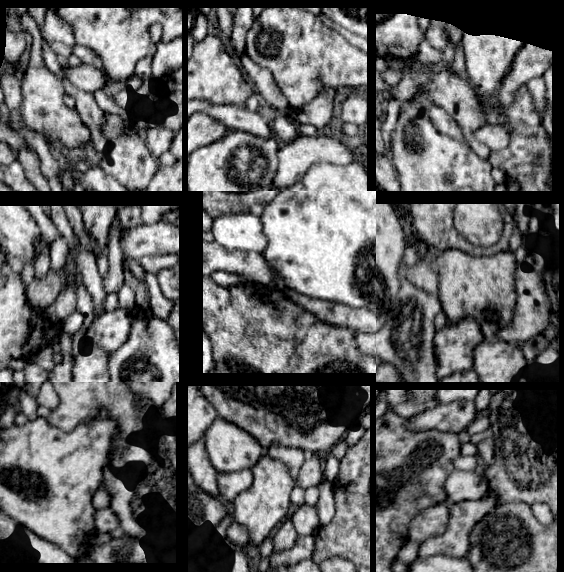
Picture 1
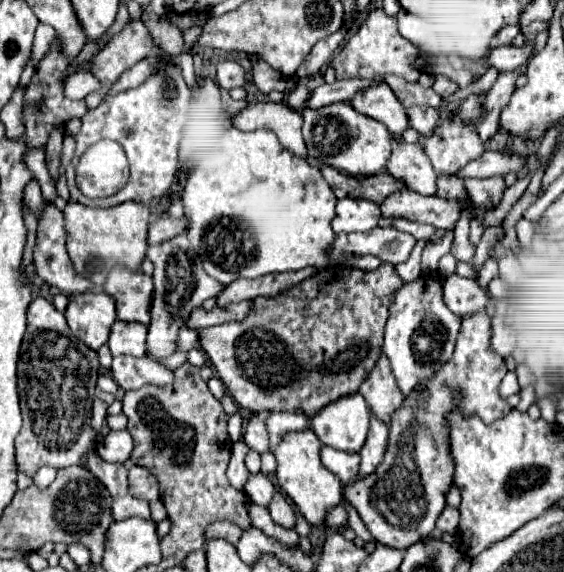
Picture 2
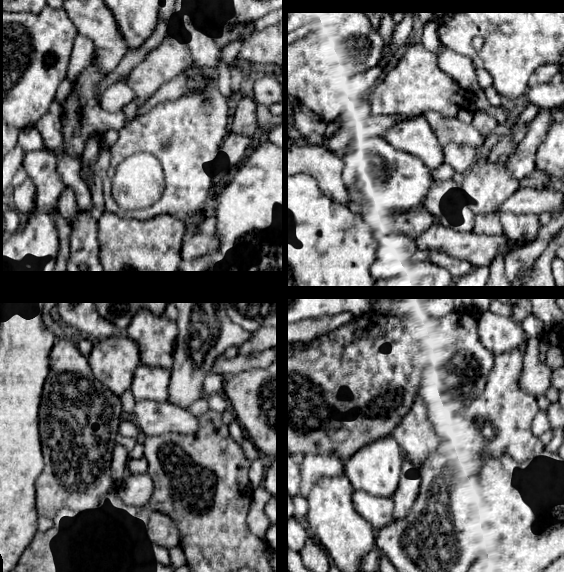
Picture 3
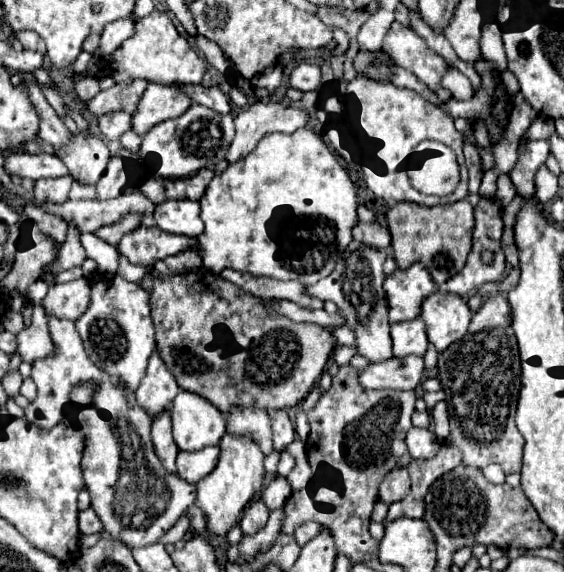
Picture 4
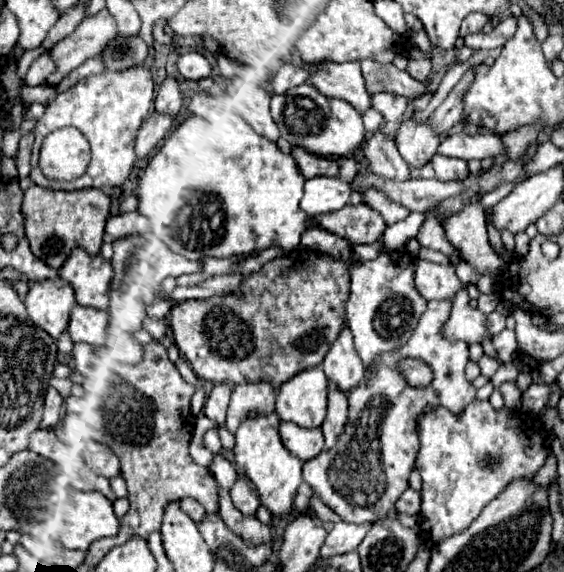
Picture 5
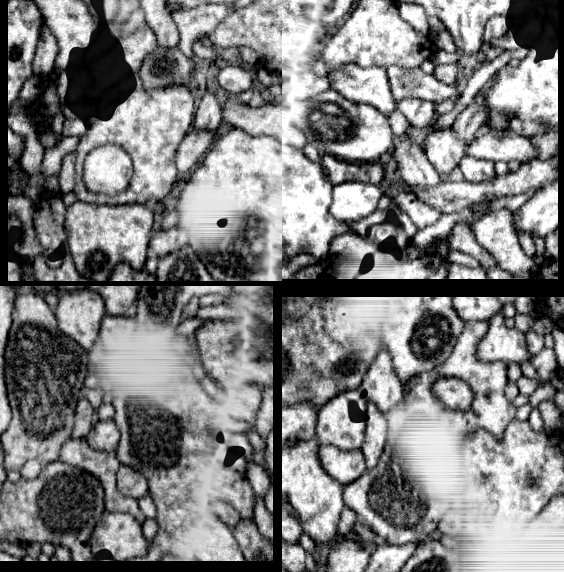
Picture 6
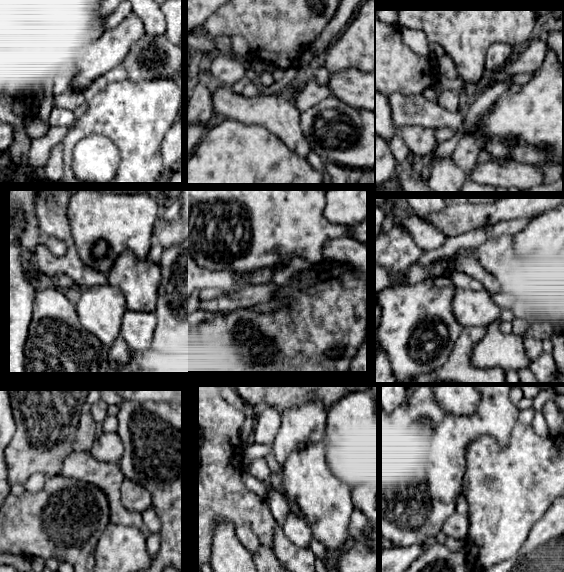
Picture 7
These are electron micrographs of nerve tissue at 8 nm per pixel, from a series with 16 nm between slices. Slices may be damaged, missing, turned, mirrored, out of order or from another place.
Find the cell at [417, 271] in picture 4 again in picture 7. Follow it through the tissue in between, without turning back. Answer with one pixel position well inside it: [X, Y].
[138, 279]

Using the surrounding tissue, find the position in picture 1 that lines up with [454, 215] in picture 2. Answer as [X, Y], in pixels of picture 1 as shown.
[122, 243]

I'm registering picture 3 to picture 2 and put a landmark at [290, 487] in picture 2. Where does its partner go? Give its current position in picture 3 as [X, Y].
[322, 531]

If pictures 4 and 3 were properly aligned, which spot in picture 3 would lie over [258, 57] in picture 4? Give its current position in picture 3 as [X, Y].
[318, 100]

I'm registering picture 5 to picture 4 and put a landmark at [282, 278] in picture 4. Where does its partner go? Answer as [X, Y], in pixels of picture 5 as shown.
[220, 254]

